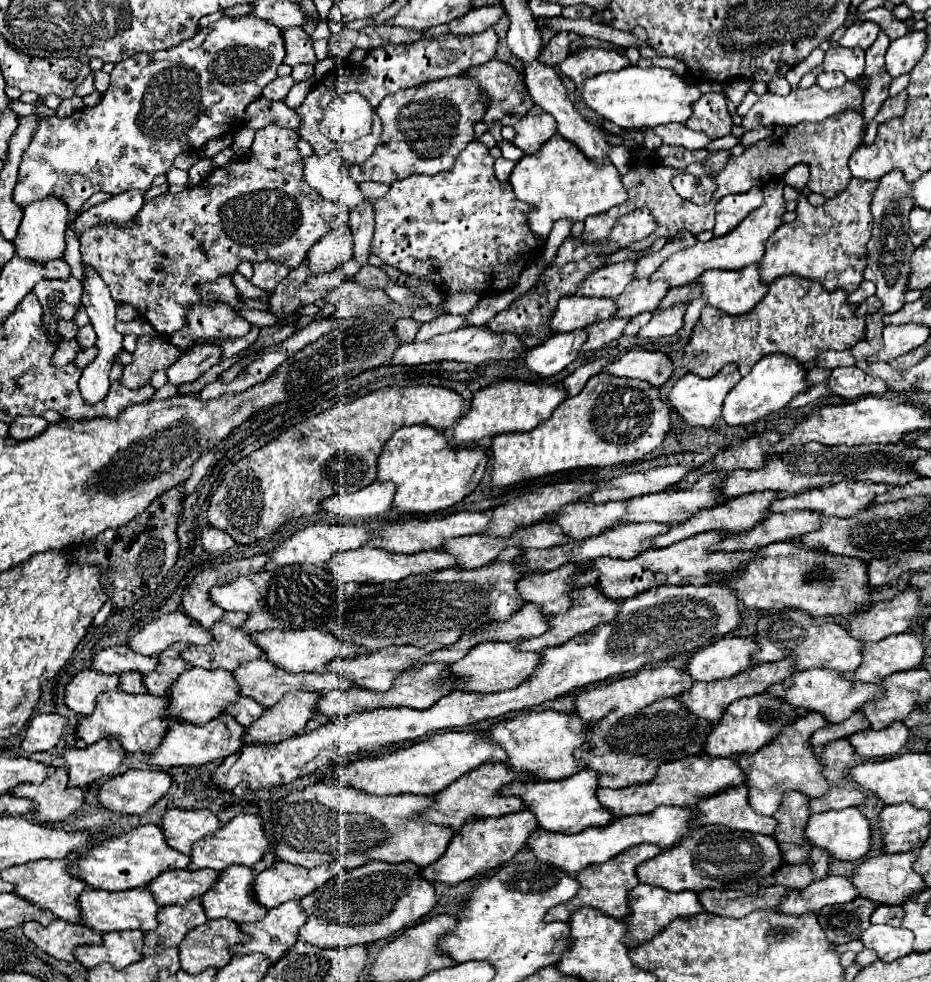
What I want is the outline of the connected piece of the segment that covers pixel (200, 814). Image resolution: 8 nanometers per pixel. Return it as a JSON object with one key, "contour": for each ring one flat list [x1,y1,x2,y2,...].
{"contour":[[170,808,162,816,160,828,170,848,182,854,192,852,192,844,220,828,220,820,210,810,182,810]]}

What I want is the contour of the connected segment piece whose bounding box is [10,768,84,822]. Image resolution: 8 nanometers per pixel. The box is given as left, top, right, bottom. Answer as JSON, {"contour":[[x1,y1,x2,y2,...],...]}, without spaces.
{"contour":[[52,768,38,786,18,784,10,794,34,800,34,812,30,814,38,822,60,822,84,804,84,790,68,786,64,768]]}

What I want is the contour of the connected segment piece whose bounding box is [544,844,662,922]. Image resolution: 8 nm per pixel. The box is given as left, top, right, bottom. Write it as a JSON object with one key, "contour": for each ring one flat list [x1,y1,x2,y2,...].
{"contour":[[640,844,640,846,634,846,634,848,628,848,626,852,620,852,618,856,610,858,608,862,604,864,592,864,590,868,584,868,582,872,578,872,576,880,580,882,580,890,578,894,574,896,574,900,568,900,564,906,566,910,562,910,562,904,550,908,550,912,546,912,546,922,556,922,556,920,562,920,566,922,568,916,576,910,576,908,582,908,582,906,590,906,590,908,596,908,598,912,606,914,606,916,612,916,612,918,618,918,622,920,624,916,628,916,628,892,630,888,638,886,638,878,636,878,636,866,644,860,650,860,654,856,658,856,662,850,654,844]]}

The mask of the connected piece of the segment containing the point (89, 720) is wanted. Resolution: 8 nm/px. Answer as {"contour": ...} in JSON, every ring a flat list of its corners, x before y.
{"contour":[[120,690,104,692,96,700,96,708,90,716,78,718,76,738,82,740,86,746,102,740,102,738,116,738,126,752,152,752,166,734,168,726,174,724,170,718,162,718,162,710,166,708,166,700,150,694,126,694]]}

